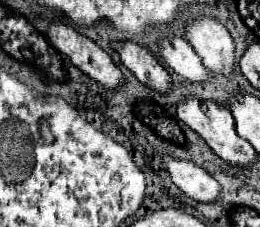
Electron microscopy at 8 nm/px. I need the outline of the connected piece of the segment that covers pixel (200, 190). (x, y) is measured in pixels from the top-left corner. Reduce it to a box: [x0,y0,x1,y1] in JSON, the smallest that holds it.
[163,157,221,203]

